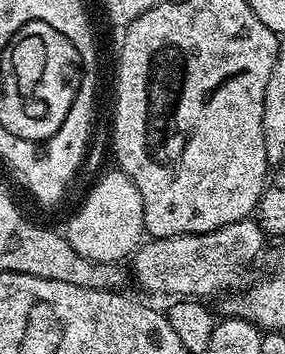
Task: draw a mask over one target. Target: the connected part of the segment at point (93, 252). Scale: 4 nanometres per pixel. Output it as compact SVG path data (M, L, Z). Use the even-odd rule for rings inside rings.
M112 170L95 181L98 182L63 229L68 244L93 263L122 262L137 249L145 233L143 201L138 189L121 170Z

